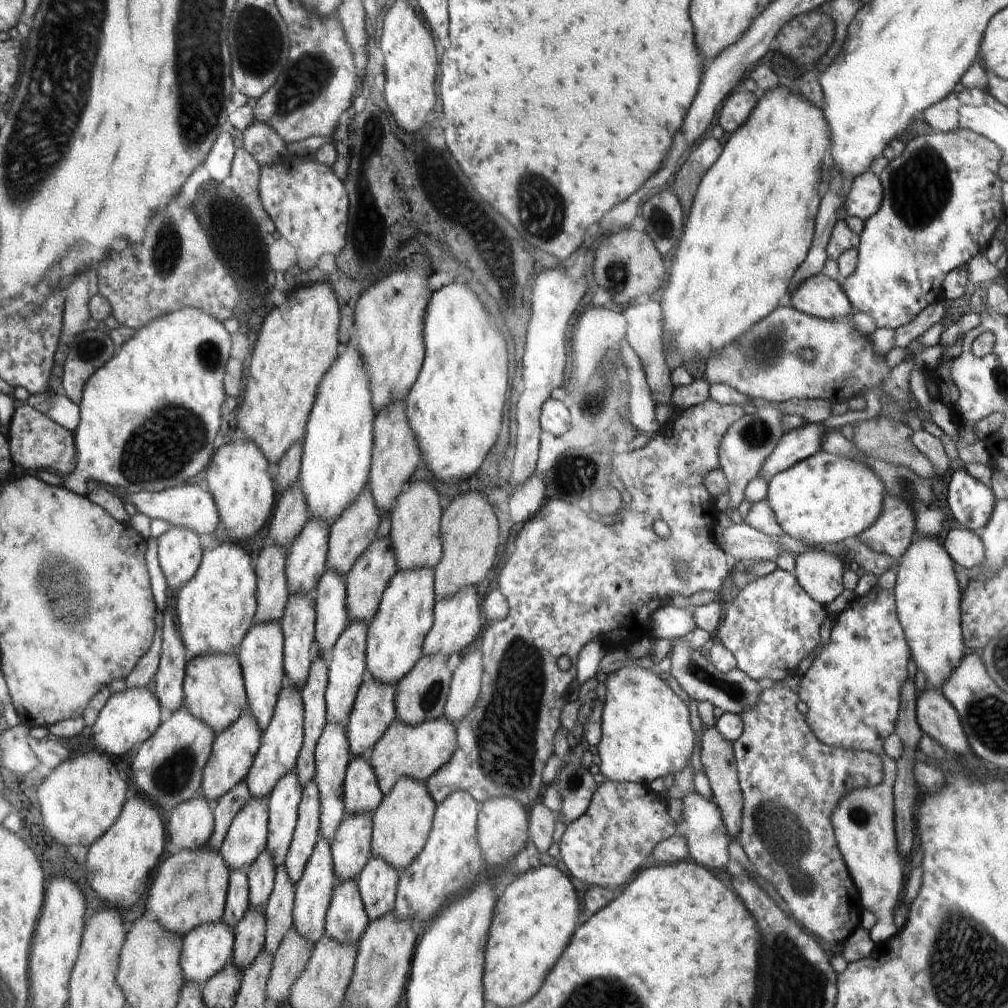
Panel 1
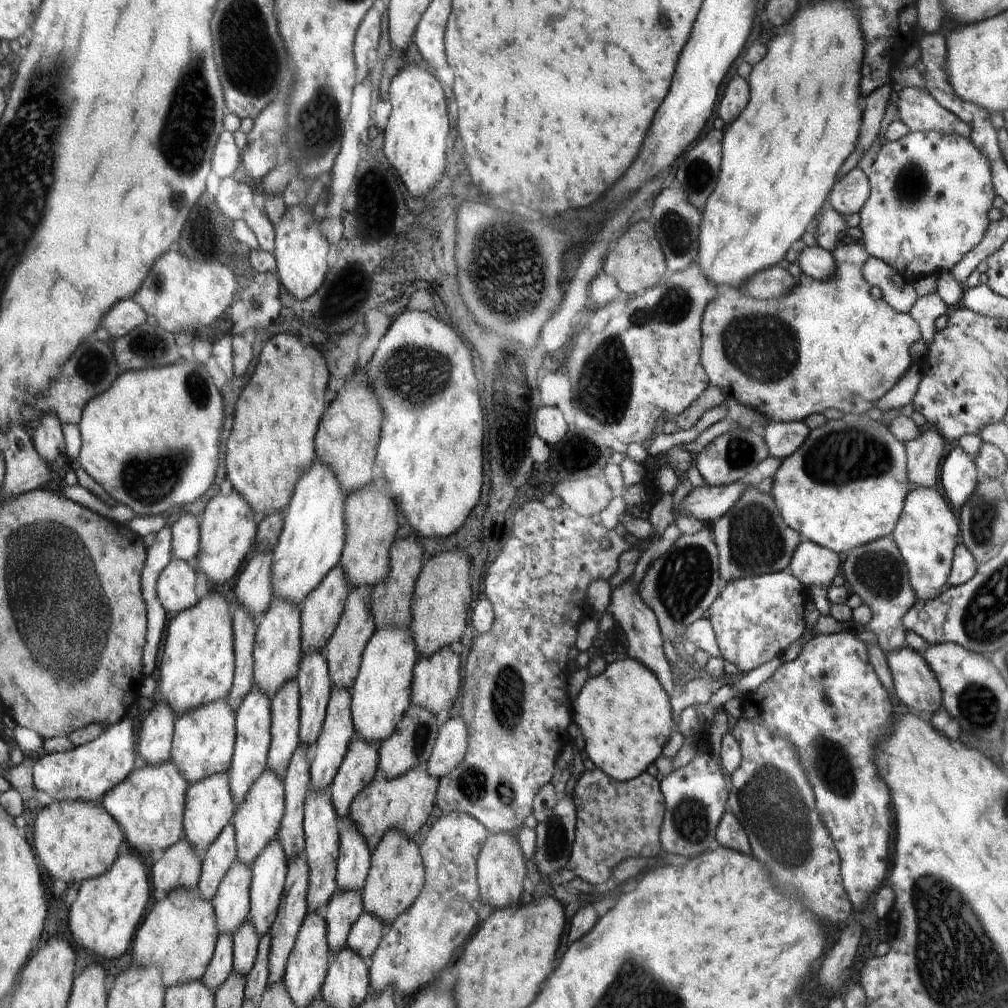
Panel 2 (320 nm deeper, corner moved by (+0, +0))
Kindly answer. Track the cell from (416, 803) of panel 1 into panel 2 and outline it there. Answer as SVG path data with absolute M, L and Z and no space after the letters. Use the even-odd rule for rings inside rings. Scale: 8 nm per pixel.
M390 829L371 851L369 873L361 890L363 910L389 924L411 908L419 898L425 882L426 865L419 850L419 839L410 838L398 829Z

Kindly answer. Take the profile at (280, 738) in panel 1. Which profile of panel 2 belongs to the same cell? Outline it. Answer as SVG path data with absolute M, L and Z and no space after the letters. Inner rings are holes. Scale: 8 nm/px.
M267 766L260 778L251 786L247 800L241 805L240 809L234 812L234 817L230 822L235 828L238 861L248 865L251 869L253 868L259 854L277 837L284 811L283 777Z

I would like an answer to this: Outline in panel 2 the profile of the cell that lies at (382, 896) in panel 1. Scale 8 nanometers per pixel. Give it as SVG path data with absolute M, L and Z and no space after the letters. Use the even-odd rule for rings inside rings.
M363 911L358 920L353 922L346 944L358 956L368 961L378 948L385 930L386 924L382 920L368 911Z

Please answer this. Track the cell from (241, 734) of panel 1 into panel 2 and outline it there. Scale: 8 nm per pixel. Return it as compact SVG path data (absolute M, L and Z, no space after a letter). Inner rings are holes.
M227 772L220 777L210 777L206 781L190 785L184 797L183 839L191 844L195 854L207 854L207 850L222 834L234 817L234 798L228 786Z

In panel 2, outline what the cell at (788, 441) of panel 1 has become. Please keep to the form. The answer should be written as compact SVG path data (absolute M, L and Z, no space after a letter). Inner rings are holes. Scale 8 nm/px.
M746 480L734 485L716 487L703 485L694 487L672 510L674 524L678 516L690 516L700 520L706 529L712 530L714 523L735 505L742 491L748 486Z

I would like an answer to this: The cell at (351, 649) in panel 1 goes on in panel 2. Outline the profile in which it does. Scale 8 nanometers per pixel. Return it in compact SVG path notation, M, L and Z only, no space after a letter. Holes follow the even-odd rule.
M333 686L330 696L330 704L327 706L326 720L323 722L323 730L317 741L312 745L311 753L311 788L326 789L330 787L338 774L339 766L343 762L351 742L356 736L354 719L351 713L351 691L344 687Z

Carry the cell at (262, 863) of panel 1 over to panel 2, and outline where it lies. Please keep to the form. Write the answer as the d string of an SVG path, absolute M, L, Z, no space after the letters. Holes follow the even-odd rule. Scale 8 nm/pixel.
M248 917L233 936L234 971L247 975L254 966L260 936Z

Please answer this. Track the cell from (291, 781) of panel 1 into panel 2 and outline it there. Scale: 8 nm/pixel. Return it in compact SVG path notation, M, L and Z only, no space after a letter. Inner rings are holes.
M278 837L268 844L255 862L251 870L250 918L261 937L274 924L287 875L288 856Z

